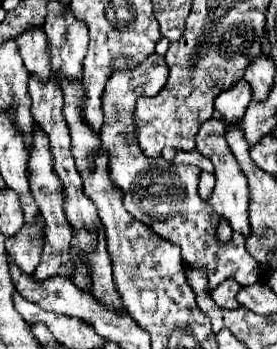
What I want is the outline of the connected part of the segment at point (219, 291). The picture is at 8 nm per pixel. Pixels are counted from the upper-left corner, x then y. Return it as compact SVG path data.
M221 283L221 285L217 285L213 291L211 291L211 297L213 297L213 301L219 305L219 307L223 307L223 309L237 309L239 307L239 303L237 303L237 291L239 291L241 287L237 287L237 283Z

